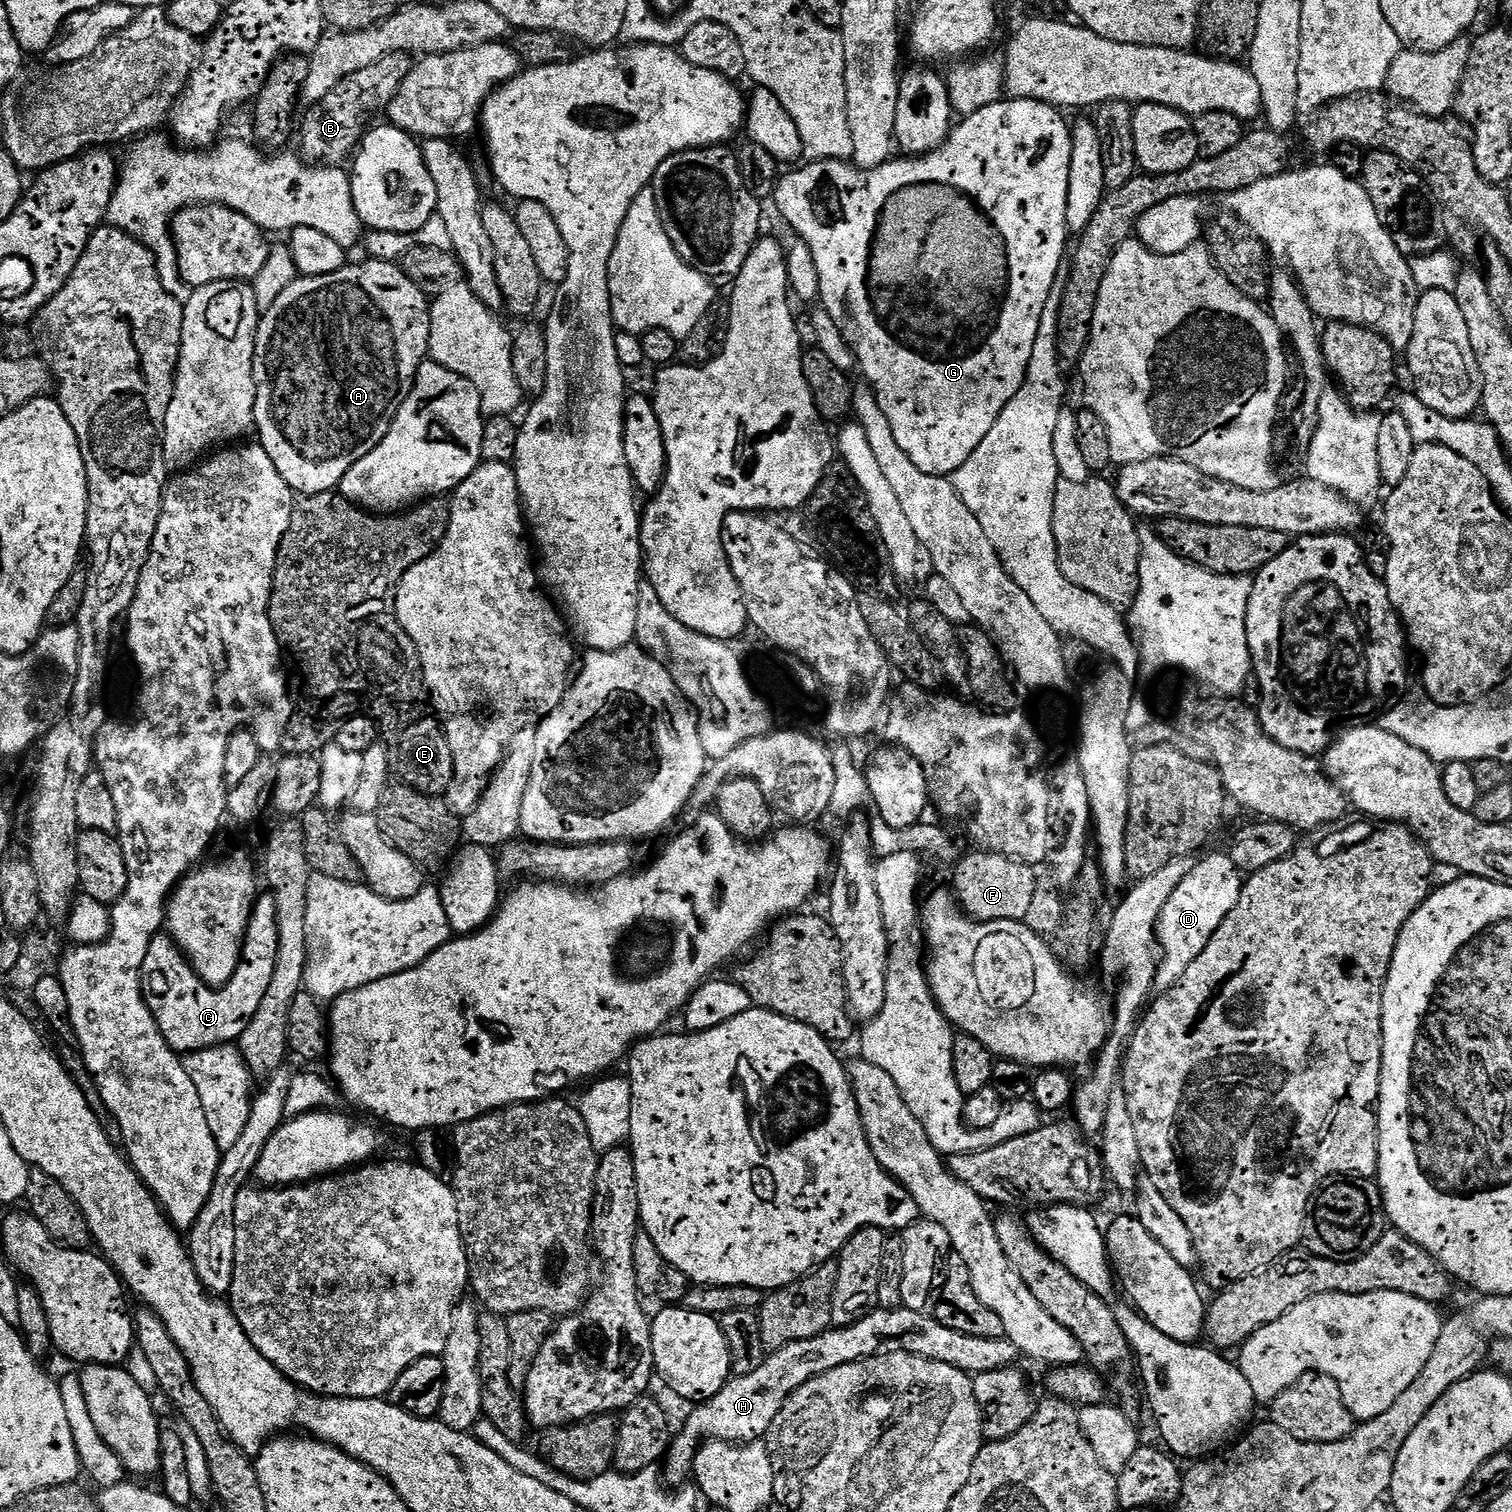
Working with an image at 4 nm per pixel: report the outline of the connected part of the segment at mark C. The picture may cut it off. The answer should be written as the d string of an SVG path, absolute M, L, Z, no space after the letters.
M264 894L252 906L252 916L248 920L248 928L244 932L242 947L238 952L238 963L230 979L224 983L223 988L213 990L208 986L195 988L192 980L197 979L195 970L188 963L183 952L176 947L171 935L158 934L150 942L146 950L146 958L142 962L140 971L140 993L144 995L146 1006L152 1011L154 1022L172 1051L177 1054L195 1054L204 1052L207 1048L219 1048L239 1041L240 1032L245 1022L254 1014L270 986L270 953L274 948L274 912L276 900L270 894Z

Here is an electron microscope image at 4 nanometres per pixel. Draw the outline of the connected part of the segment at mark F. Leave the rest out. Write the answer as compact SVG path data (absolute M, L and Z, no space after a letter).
M972 850L972 853L969 851L964 854L951 872L951 891L957 905L965 916L982 924L1008 922L1004 920L1023 922L1030 902L1034 902L1034 890L1038 887L1038 880L1032 877L1033 869L1029 865L983 850Z

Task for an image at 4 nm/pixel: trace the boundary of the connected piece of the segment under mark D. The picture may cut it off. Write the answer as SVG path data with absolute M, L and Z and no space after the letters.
M1227 853L1210 854L1202 860L1197 859L1185 878L1178 884L1177 890L1170 894L1162 910L1159 912L1154 927L1154 940L1158 942L1162 958L1153 971L1153 983L1160 988L1165 988L1173 984L1185 973L1186 967L1194 960L1207 946L1209 938L1216 932L1218 926L1225 920L1226 914L1237 905L1243 888L1242 874L1234 866Z

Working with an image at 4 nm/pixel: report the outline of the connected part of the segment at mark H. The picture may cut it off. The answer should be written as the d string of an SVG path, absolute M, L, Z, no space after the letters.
M903 1306L899 1308L880 1308L879 1310L873 1310L868 1313L868 1315L863 1316L861 1320L858 1322L854 1322L850 1326L846 1326L845 1328L834 1328L829 1327L828 1331L823 1332L822 1334L818 1334L814 1338L806 1338L805 1340L799 1340L798 1342L790 1342L786 1346L782 1346L774 1353L765 1355L765 1360L755 1365L750 1374L746 1374L745 1376L737 1376L733 1375L731 1377L732 1380L723 1381L720 1384L720 1389L718 1390L718 1394L714 1394L714 1398L710 1398L709 1400L697 1403L695 1405L696 1408L692 1413L688 1416L688 1421L684 1424L684 1429L681 1430L680 1433L677 1434L676 1437L671 1437L670 1443L666 1448L666 1455L663 1457L662 1465L664 1464L664 1468L662 1467L662 1480L665 1485L668 1486L680 1486L685 1483L683 1481L687 1478L689 1479L690 1473L692 1472L692 1462L696 1458L696 1452L700 1448L701 1444L705 1442L723 1442L726 1444L735 1444L737 1442L756 1442L761 1438L767 1437L769 1435L772 1423L774 1422L774 1418L778 1418L778 1414L782 1410L782 1406L786 1401L788 1401L793 1394L795 1394L801 1386L803 1386L806 1382L810 1382L816 1376L821 1376L822 1374L826 1374L830 1370L834 1370L838 1366L846 1366L850 1362L858 1362L859 1360L865 1360L866 1358L870 1358L871 1356L879 1356L886 1352L905 1352L910 1356L917 1356L918 1358L924 1358L926 1360L933 1360L934 1362L942 1362L946 1366L954 1366L958 1370L962 1370L963 1372L969 1374L975 1374L978 1372L989 1372L990 1370L996 1370L998 1368L1010 1368L1013 1367L1017 1363L1018 1353L1015 1346L1008 1340L1004 1339L1003 1335L993 1334L991 1336L970 1336L968 1334L964 1334L962 1332L958 1332L956 1330L950 1330L946 1326L942 1326L939 1321L936 1320L935 1315L928 1314L928 1316L923 1316L925 1313L923 1311L914 1309L914 1308L905 1308Z

